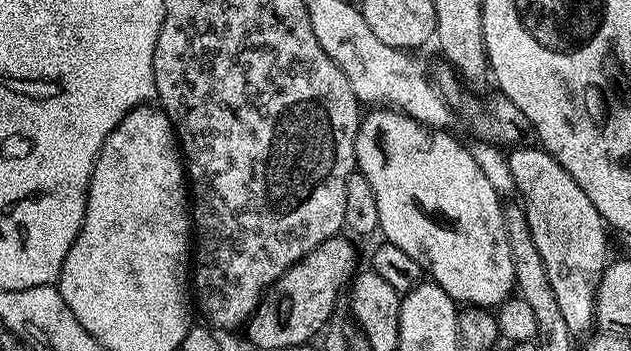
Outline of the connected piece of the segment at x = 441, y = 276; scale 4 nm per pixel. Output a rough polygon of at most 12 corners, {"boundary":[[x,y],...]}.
{"boundary":[[373,108],[384,241],[454,302],[515,290],[505,206],[445,128]]}

